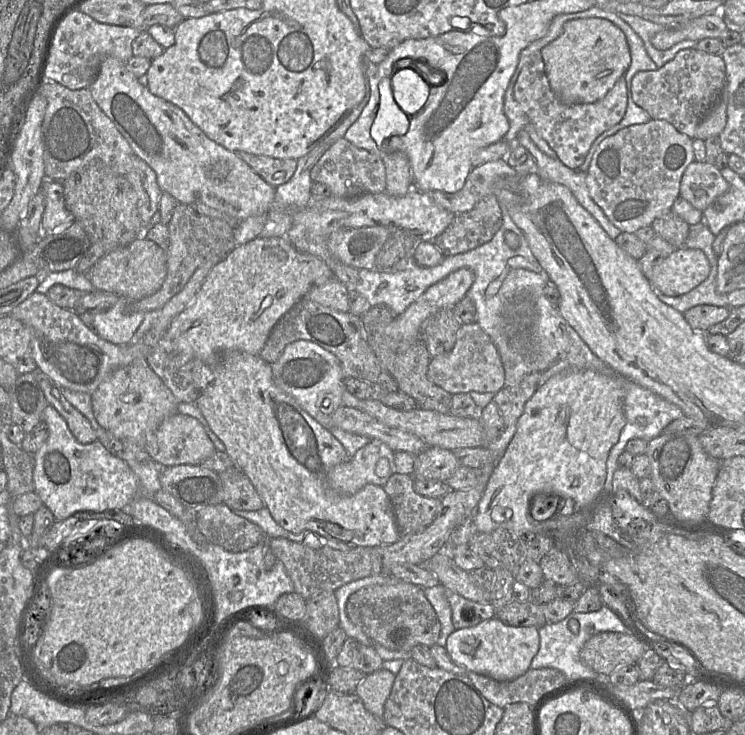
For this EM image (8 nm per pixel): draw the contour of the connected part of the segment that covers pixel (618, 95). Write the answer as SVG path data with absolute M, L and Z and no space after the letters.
M540 51L527 58L522 66L513 87L513 96L558 159L574 170L578 170L584 163L593 142L606 130L618 124L627 109L627 85L624 75L616 81L605 97L597 102L574 105L561 103L550 87Z

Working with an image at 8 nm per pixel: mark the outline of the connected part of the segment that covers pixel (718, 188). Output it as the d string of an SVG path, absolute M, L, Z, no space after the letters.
M691 162L685 169L680 196L703 212L729 189L729 183L713 163Z

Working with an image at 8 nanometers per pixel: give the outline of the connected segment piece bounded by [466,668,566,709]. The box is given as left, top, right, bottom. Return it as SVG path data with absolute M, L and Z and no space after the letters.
M554 668L529 669L525 674L512 681L496 681L473 671L468 671L466 676L489 702L502 709L509 704L518 702L527 703L532 707L546 693L558 688L566 681L565 675Z

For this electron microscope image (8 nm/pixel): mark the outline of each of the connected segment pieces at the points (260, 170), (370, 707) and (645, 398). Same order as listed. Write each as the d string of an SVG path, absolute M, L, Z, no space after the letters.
M246 152L237 153L265 182L274 188L287 183L295 174L298 161L295 159L276 159Z
M379 669L357 685L355 693L361 698L365 708L373 715L383 718L384 705L395 680L395 675L387 669Z
M625 380L625 399L624 399L624 415L626 423L621 430L618 442L611 448L607 462L606 462L606 480L604 484L604 494L607 494L607 499L613 500L612 496L612 480L613 474L617 467L618 457L626 448L626 444L633 438L644 439L647 442L660 435L663 430L674 420L681 418L684 413L682 409L665 400L661 396L652 391L643 388L642 386Z

